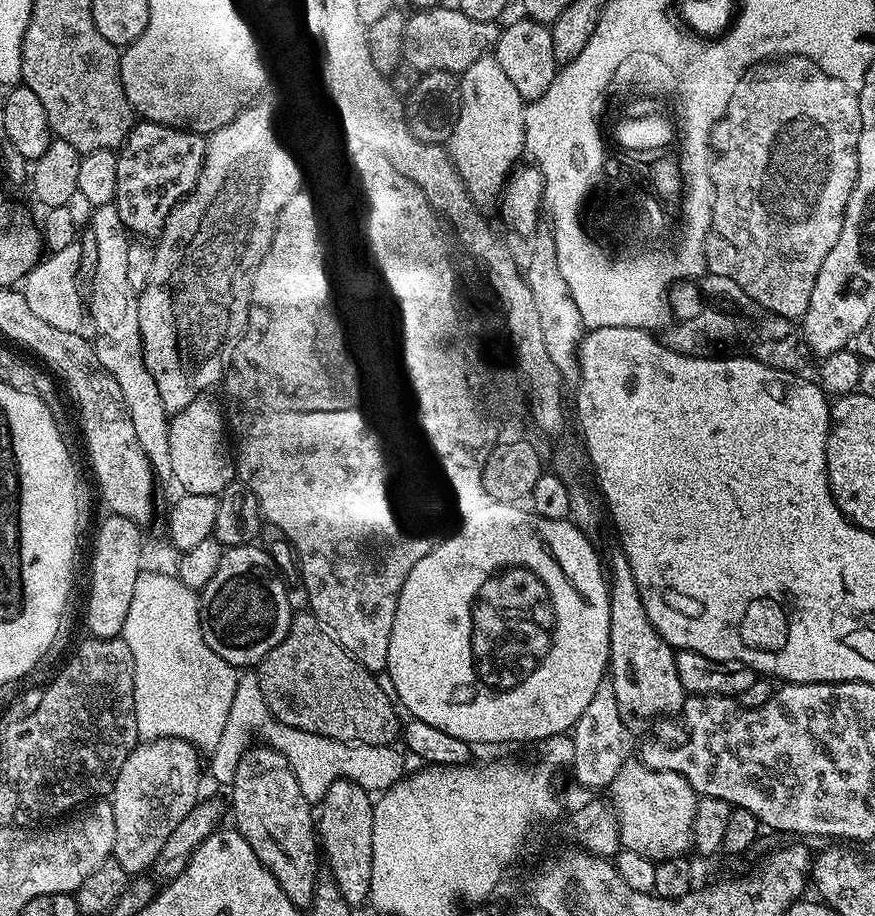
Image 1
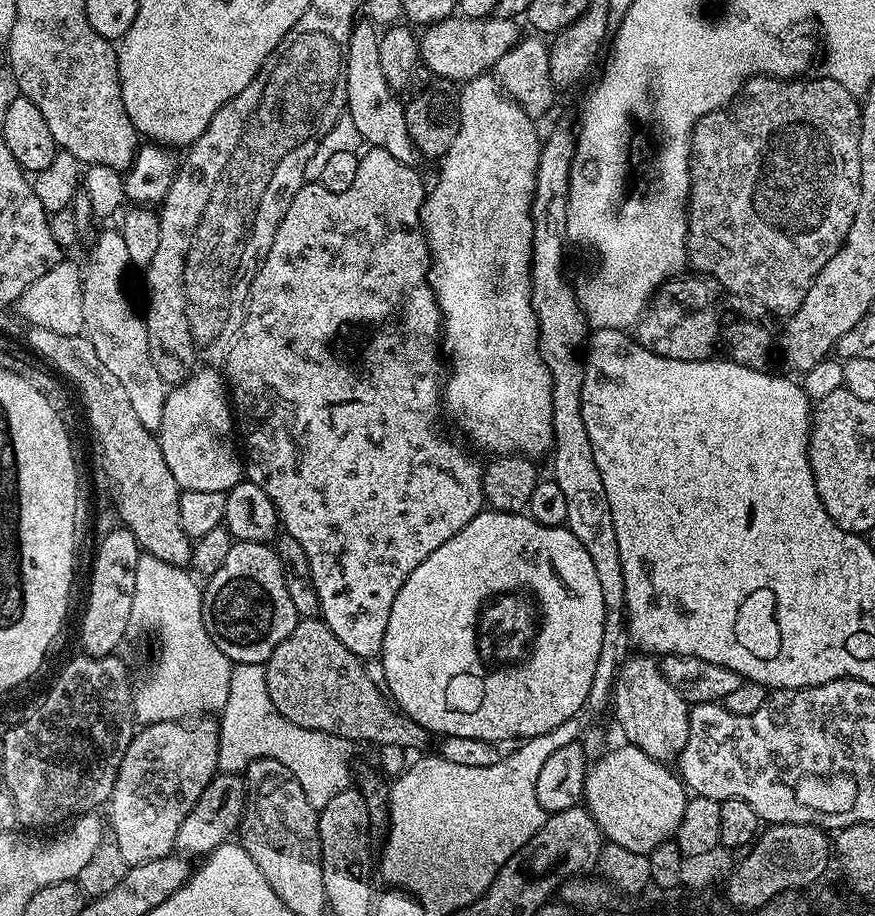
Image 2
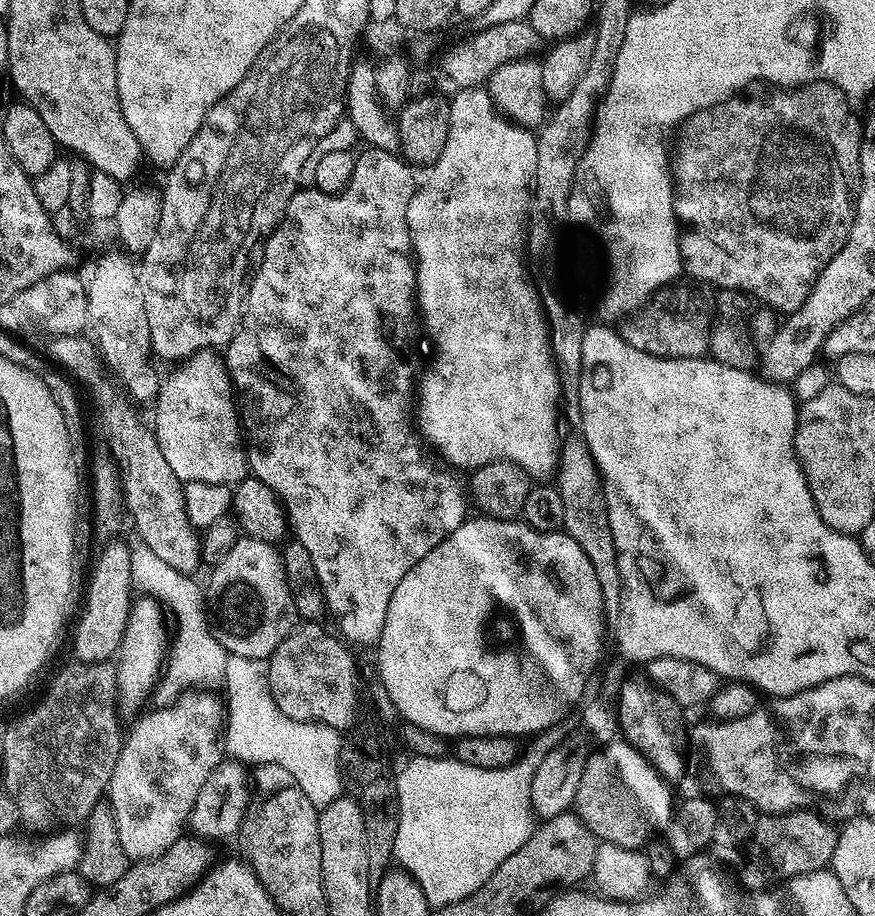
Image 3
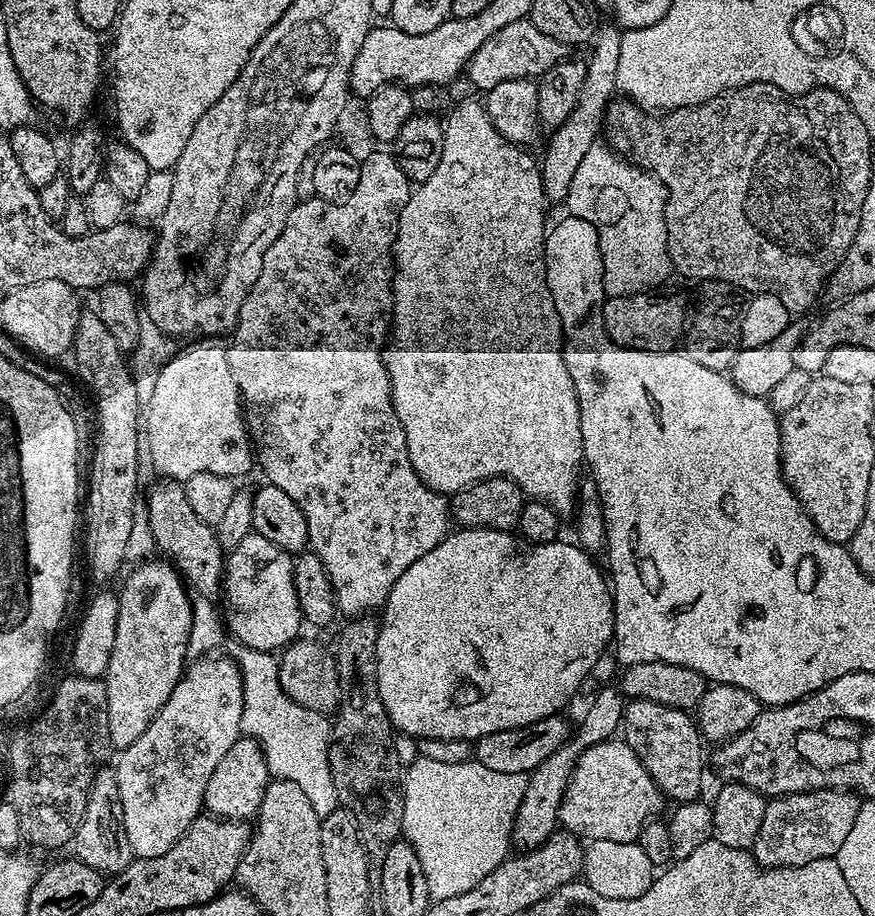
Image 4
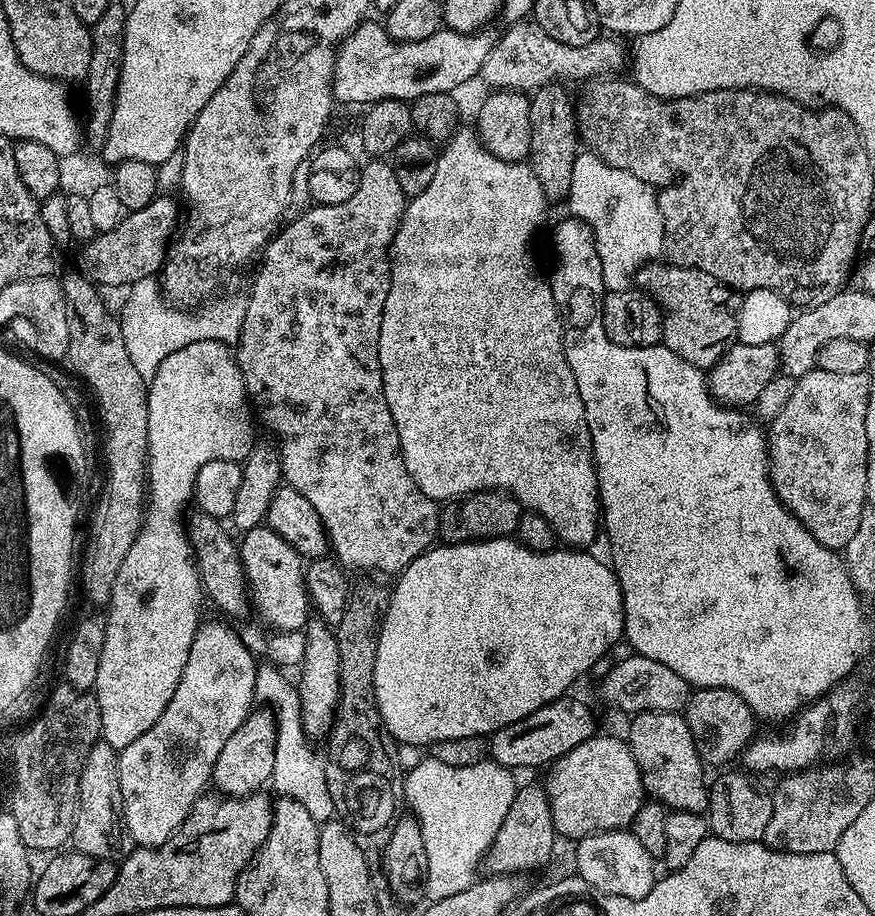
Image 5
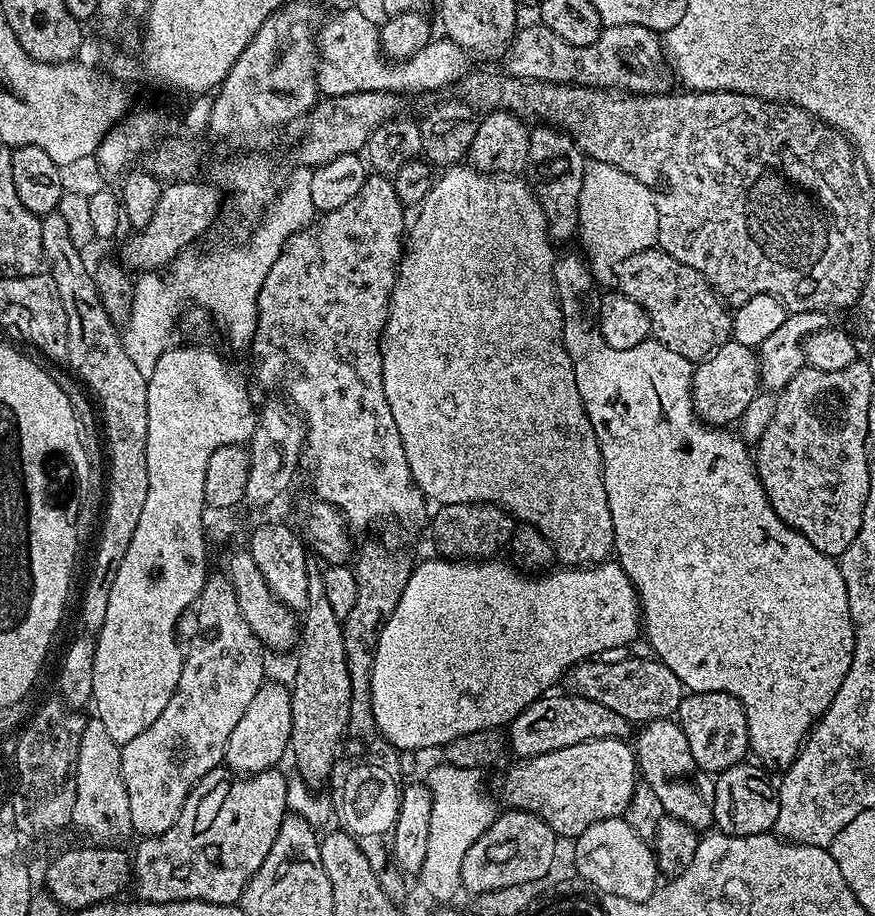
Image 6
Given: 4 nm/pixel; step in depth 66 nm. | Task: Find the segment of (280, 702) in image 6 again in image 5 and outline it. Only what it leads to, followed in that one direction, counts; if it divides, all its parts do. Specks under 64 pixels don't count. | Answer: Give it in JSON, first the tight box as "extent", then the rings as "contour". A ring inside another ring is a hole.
{"extent":[211,710,276,798],"contour":[[[253,710],[249,712],[246,722],[230,734],[226,746],[222,746],[222,754],[218,754],[218,762],[212,771],[211,783],[228,798],[248,796],[259,792],[271,781],[274,770],[274,750],[276,749],[276,717],[271,711]]]}

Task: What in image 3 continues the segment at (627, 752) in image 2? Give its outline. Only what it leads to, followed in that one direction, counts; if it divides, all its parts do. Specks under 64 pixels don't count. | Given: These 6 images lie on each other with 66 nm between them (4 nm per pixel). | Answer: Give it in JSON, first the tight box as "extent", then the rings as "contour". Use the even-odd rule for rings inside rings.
{"extent":[574,738,674,849],"contour":[[[623,738],[611,740],[610,743],[597,747],[586,762],[586,770],[582,774],[582,782],[578,786],[578,794],[574,811],[581,822],[588,827],[597,841],[623,848],[643,849],[659,830],[667,829],[674,811],[674,799],[669,781],[663,780],[654,770],[654,766],[634,745]]]}

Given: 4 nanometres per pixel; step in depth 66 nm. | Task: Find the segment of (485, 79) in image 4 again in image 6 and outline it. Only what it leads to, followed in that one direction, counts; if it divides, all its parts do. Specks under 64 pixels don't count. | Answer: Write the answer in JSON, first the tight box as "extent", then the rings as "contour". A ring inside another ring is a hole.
{"extent":[506,22,669,94],"contour":[[[533,22],[529,28],[521,27],[508,45],[506,72],[520,80],[541,80],[547,84],[581,84],[587,88],[607,88],[625,94],[664,94],[669,91],[668,80],[664,77],[664,56],[666,57],[666,52],[662,47],[661,37],[646,26],[609,24],[600,33],[598,42],[590,46],[570,46],[570,42],[562,42],[562,38],[554,34],[554,30],[539,22]]]}

